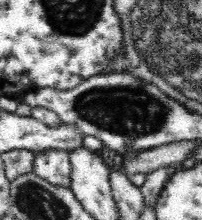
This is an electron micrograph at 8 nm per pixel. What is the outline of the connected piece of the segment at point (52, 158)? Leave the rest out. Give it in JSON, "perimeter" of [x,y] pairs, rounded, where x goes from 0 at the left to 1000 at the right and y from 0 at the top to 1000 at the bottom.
{"perimeter":[[[193,682],[163,700],[158,782],[252,836],[342,850],[347,718],[322,682]]]}

